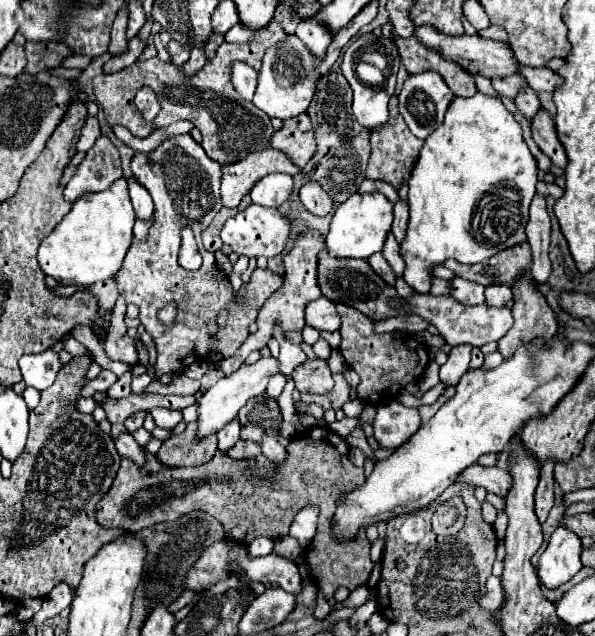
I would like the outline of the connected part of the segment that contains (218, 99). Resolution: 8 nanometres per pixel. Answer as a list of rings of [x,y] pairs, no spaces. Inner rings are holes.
[[[270,22],[268,26],[264,26],[260,30],[260,34],[254,38],[252,44],[224,42],[222,46],[218,46],[216,56],[196,76],[190,76],[190,78],[180,76],[180,70],[174,64],[166,64],[158,56],[154,56],[152,60],[146,60],[144,64],[132,64],[110,76],[100,74],[92,80],[96,102],[102,104],[106,122],[110,126],[122,124],[138,138],[146,138],[154,128],[174,124],[176,120],[190,120],[202,132],[202,148],[206,150],[206,154],[212,160],[218,160],[220,164],[236,162],[236,160],[244,158],[248,152],[266,148],[270,144],[274,128],[270,124],[270,116],[264,116],[264,112],[260,112],[254,104],[244,102],[244,98],[240,98],[240,94],[232,88],[232,84],[230,84],[232,60],[244,60],[254,70],[260,70],[266,50],[272,46],[278,46],[282,42],[282,38],[286,38],[286,34],[282,32],[282,26],[276,22]],[[142,86],[164,88],[158,98],[162,104],[162,112],[154,120],[152,126],[148,126],[144,122],[144,118],[140,116],[140,112],[134,106],[134,94]]]

